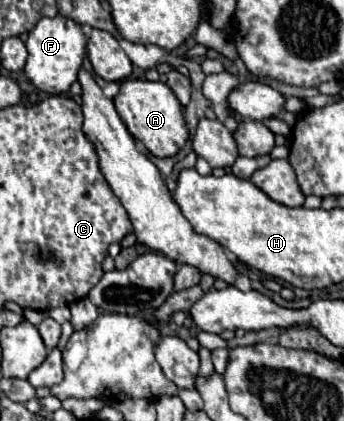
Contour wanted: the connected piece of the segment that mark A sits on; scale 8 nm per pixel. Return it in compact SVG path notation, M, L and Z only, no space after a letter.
M127 79L121 83L119 93L113 99L115 109L121 121L127 125L129 133L141 141L149 153L155 157L171 157L175 155L189 137L185 127L183 109L175 93L161 81L147 81L147 79Z

